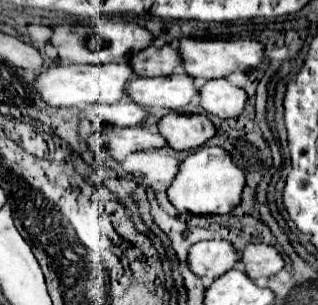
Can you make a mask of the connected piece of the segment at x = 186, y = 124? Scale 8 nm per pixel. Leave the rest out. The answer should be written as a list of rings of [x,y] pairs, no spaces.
[[[175,111],[159,121],[159,129],[167,139],[167,145],[177,151],[197,149],[217,133],[215,123],[207,115],[187,115]]]

